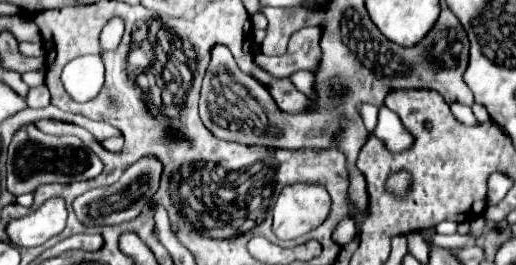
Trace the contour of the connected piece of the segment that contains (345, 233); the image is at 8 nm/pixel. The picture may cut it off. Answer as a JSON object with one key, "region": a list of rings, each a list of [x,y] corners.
{"region":[[[347,218],[347,220],[339,222],[339,226],[337,226],[337,230],[335,230],[333,236],[335,236],[335,240],[339,240],[339,244],[347,244],[347,242],[351,242],[351,240],[357,236],[357,230],[355,230],[353,220]]]}

